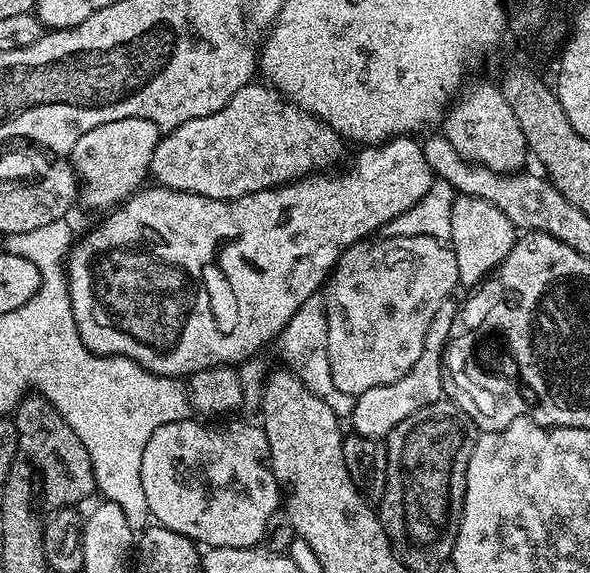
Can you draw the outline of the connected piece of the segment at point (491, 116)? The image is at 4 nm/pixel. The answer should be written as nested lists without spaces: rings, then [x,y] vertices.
[[[471,83],[460,92],[443,120],[445,139],[451,141],[455,151],[469,163],[478,163],[504,175],[520,172],[530,153],[523,129],[517,127],[519,121],[515,118],[515,109],[507,105],[507,97],[503,97],[500,86]]]

